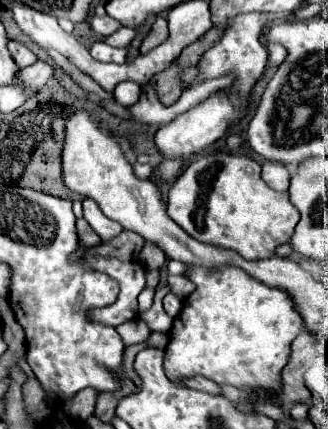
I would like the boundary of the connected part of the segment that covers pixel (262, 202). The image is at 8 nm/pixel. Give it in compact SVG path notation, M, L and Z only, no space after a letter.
M213 152L201 156L191 162L171 186L167 214L191 238L203 244L233 250L245 260L273 258L275 250L291 240L299 212L291 206L285 192L267 188L259 168L261 166L245 154Z

